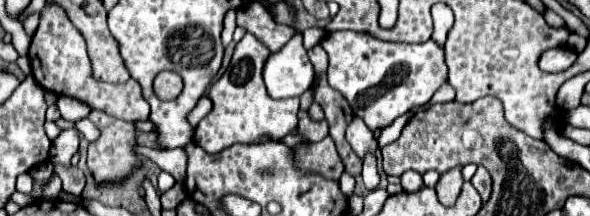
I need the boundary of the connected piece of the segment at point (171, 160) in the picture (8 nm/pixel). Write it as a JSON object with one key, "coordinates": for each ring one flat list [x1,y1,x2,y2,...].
{"coordinates":[[138,146,136,150,138,150,142,156,154,160,164,172,172,174,176,182,184,182,184,174,186,174,186,154,184,154,184,148,152,150,152,148]]}

